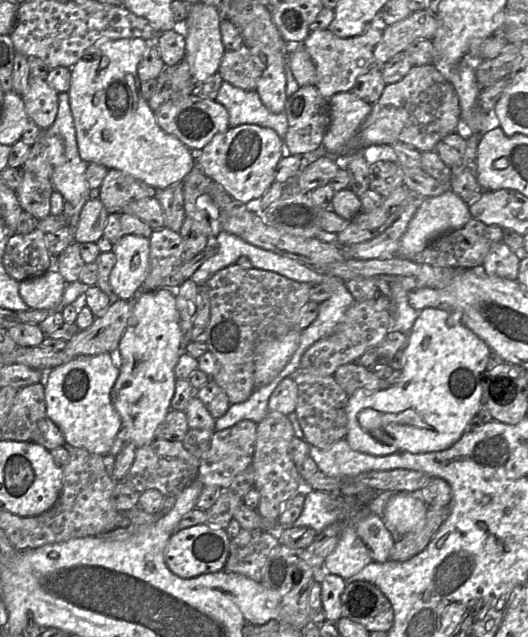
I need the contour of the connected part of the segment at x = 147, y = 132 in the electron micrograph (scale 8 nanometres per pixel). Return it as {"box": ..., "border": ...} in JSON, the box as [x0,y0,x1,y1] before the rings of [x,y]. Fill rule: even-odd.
{"box":[67,38,198,190],"border":[[[142,38],[97,41],[70,68],[71,84],[67,93],[80,157],[88,163],[98,163],[108,169],[120,170],[161,190],[182,183],[194,166],[198,165],[198,152],[193,152],[179,139],[160,128],[155,112],[140,93],[141,80],[137,67],[149,47],[150,42]]]}

